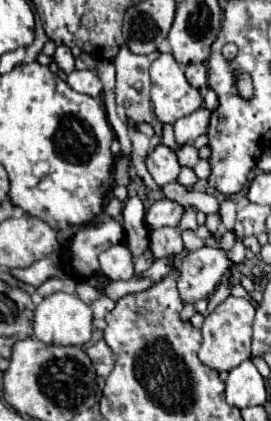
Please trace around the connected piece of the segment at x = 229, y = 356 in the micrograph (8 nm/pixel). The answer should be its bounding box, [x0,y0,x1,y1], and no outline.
[199,296,255,372]

